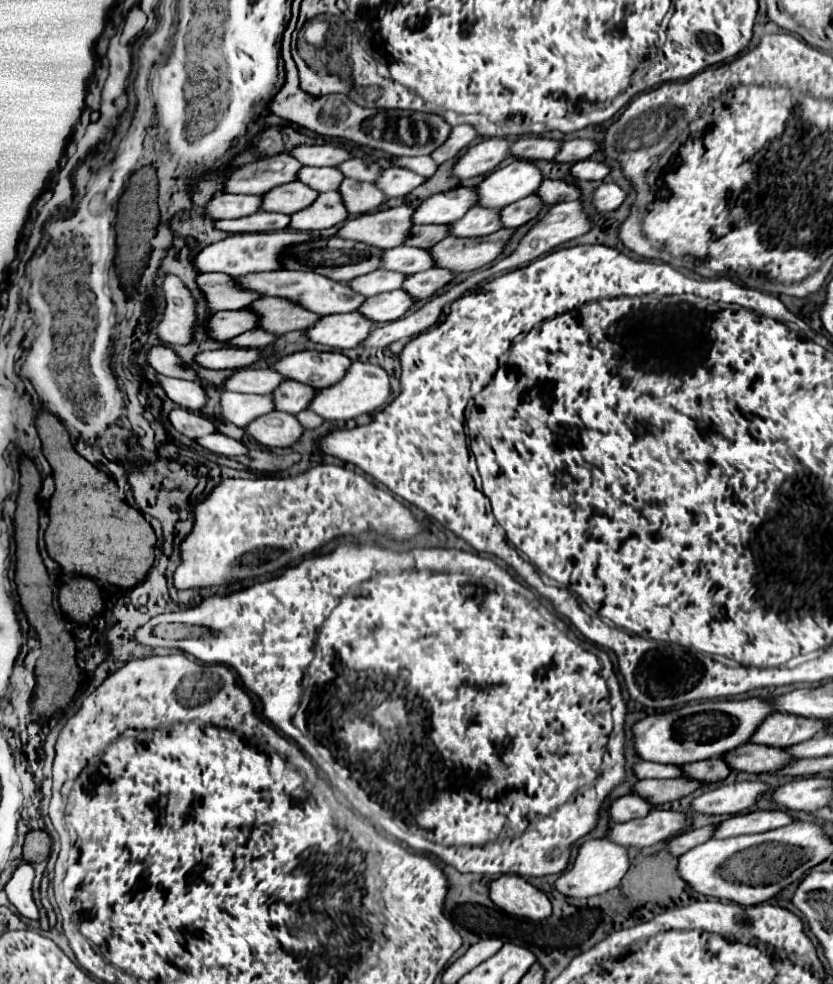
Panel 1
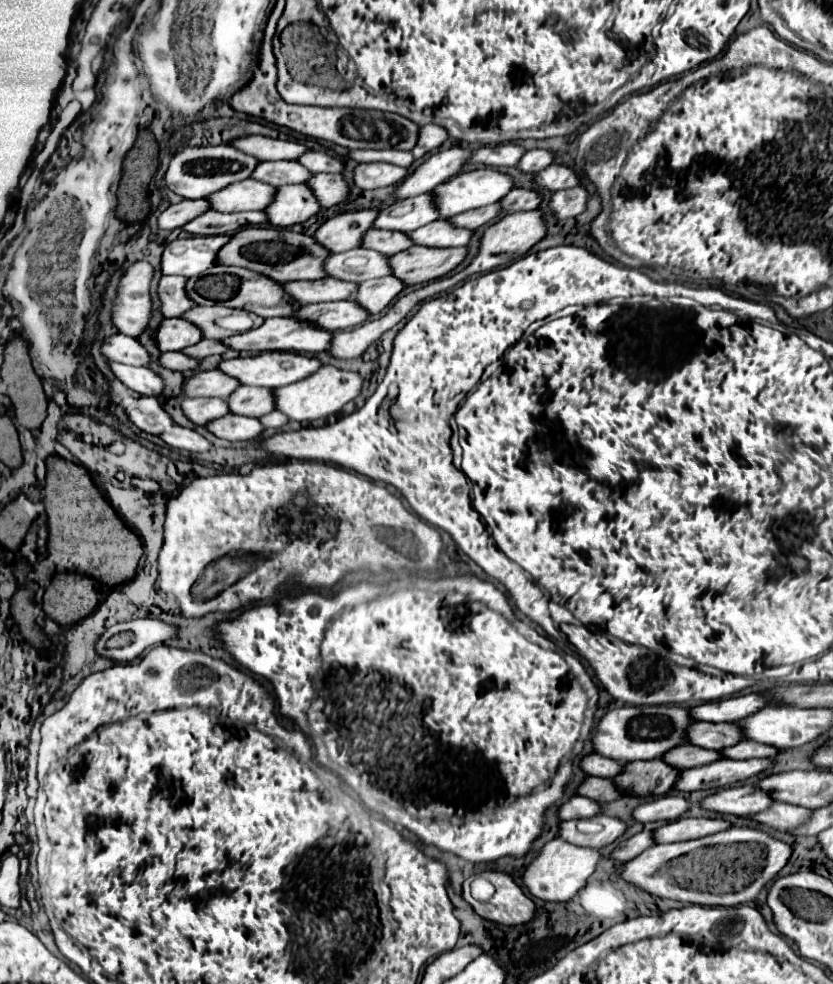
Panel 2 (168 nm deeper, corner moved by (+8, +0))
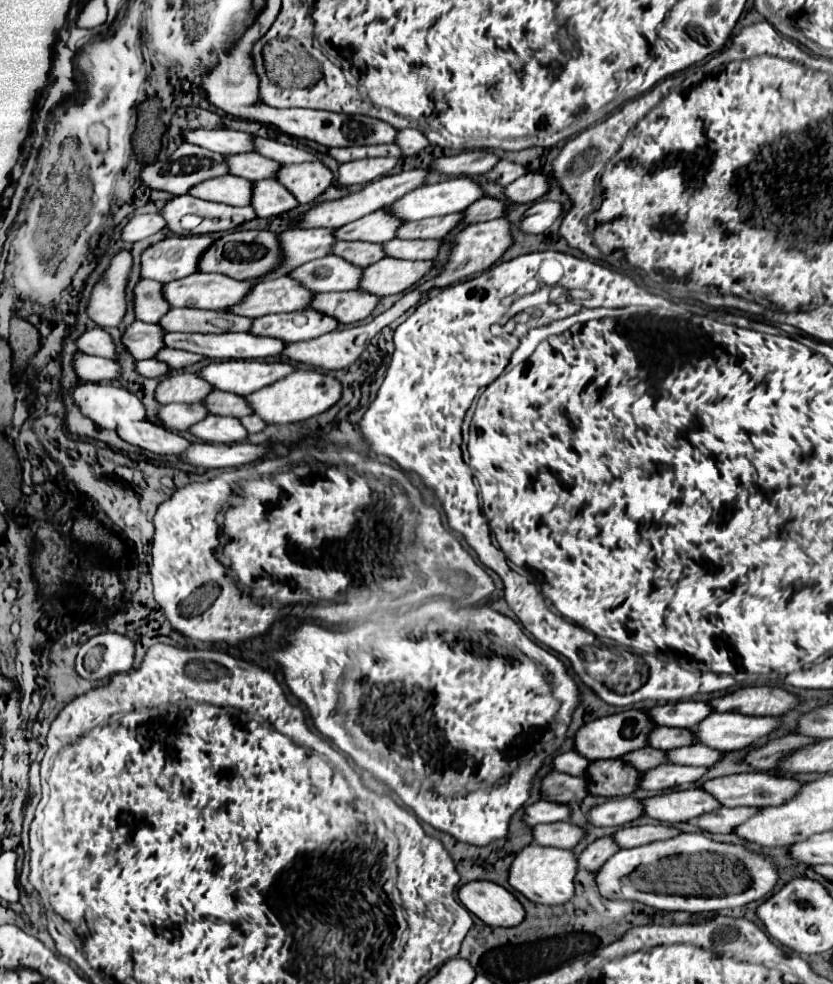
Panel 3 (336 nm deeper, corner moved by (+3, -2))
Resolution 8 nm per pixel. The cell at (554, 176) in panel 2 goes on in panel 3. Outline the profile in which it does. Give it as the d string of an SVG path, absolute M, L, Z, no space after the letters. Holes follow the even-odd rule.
M535 172L535 174L525 174L525 176L517 178L515 182L511 182L505 188L505 196L507 196L507 200L511 200L515 204L527 204L527 202L535 202L537 198L541 198L547 190L549 190L547 178L539 172Z

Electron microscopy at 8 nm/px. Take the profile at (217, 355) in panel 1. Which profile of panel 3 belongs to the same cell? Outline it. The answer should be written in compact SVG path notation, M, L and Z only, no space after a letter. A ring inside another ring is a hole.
M143 360L143 362L137 362L135 364L135 372L139 376L145 376L145 378L159 378L163 374L167 374L167 366L165 364L157 364L157 360Z

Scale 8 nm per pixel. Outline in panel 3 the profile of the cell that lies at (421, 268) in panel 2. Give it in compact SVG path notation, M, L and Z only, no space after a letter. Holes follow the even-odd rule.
M383 258L367 268L363 268L363 276L359 282L361 292L369 292L373 296L391 296L409 290L421 276L425 276L433 268L429 260L391 260Z

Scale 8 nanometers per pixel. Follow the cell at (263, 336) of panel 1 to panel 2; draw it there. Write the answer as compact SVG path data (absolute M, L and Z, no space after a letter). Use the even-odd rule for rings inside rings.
M204 338L202 342L198 342L198 344L194 344L194 346L188 346L188 348L186 348L186 350L182 350L182 352L184 352L184 354L188 354L188 356L192 356L192 358L202 360L202 358L212 356L212 354L224 354L226 350L230 350L230 348L228 348L224 342Z

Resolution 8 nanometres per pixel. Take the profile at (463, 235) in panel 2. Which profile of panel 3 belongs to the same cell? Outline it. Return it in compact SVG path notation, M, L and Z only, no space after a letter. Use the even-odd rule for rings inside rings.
M389 240L383 244L385 256L399 260L433 260L439 250L439 240Z

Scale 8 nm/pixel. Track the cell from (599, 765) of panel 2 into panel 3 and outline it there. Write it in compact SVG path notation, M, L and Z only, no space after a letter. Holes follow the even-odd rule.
M561 752L553 758L553 770L565 772L571 776L583 776L583 772L587 770L587 764L589 764L589 760L579 756L577 752Z

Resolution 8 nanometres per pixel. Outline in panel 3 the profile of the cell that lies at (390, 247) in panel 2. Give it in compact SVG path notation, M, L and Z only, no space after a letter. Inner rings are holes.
M335 242L331 246L331 254L351 264L359 264L359 268L367 268L367 264L373 264L375 260L383 258L381 246L367 242Z

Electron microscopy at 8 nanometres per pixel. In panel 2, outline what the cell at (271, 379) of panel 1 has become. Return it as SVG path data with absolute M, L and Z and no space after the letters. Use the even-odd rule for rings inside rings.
M208 370L198 372L184 384L184 394L188 398L196 396L218 396L218 398L230 398L230 394L240 386L240 382L222 370Z

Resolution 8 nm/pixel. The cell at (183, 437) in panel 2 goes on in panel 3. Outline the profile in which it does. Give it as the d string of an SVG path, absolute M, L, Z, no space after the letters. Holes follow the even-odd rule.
M137 422L131 426L121 426L117 428L117 436L125 440L127 444L133 444L137 448L143 448L161 456L179 454L183 452L183 448L187 448L187 444L191 444L183 436L151 422Z

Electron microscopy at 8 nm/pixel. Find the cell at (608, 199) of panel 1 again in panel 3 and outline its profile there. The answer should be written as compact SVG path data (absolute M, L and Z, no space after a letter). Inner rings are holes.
M535 202L531 208L525 210L521 222L517 224L517 228L523 234L541 234L545 232L559 216L563 214L561 204L559 202Z

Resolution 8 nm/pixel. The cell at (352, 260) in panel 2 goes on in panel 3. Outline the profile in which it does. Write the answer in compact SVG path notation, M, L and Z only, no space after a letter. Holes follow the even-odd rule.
M323 256L301 264L299 268L291 270L287 276L297 280L309 292L343 292L355 290L359 286L359 276L363 268L347 264L343 258L337 256Z

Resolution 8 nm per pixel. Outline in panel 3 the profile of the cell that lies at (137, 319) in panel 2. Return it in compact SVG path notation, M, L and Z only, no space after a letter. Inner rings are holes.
M121 250L117 252L107 270L103 272L101 280L93 286L89 304L87 304L87 316L101 328L115 328L123 314L125 314L125 284L131 270L133 258L129 252Z

